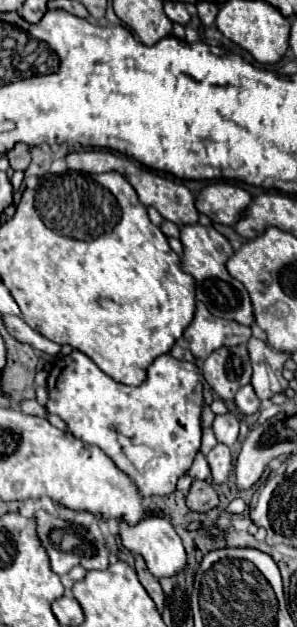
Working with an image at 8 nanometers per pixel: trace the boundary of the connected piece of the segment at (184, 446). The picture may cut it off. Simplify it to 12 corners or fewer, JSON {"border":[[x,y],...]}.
{"border":[[73,350],[47,410],[143,496],[175,492],[201,446],[193,362],[141,386]]}

